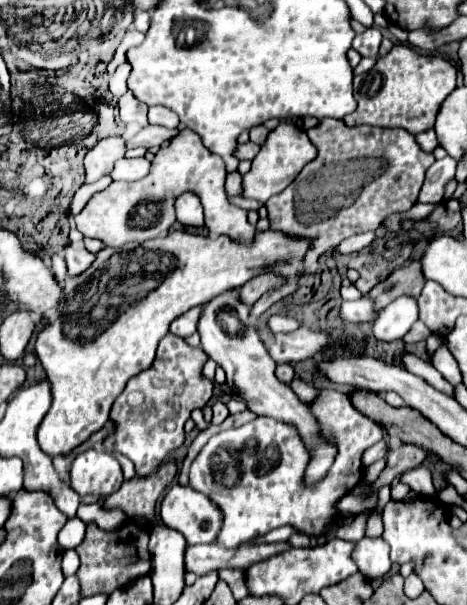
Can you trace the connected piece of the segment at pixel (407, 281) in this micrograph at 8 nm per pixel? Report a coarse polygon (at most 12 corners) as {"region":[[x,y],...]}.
{"region":[[420,260],[394,270],[368,296],[382,310],[398,296],[418,296],[426,278]]}

